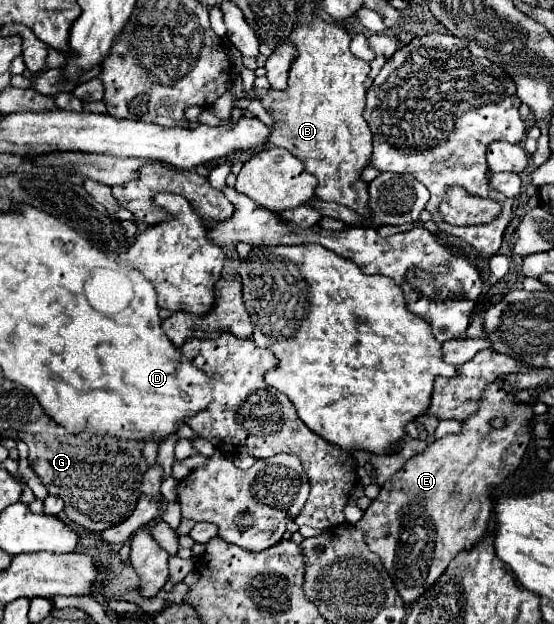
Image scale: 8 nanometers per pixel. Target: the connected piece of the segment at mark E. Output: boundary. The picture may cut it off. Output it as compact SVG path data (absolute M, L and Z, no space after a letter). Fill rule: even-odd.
M491 383L479 403L479 411L471 415L463 423L463 431L459 435L447 435L437 441L433 441L423 453L411 457L401 471L397 471L385 487L381 487L377 499L369 505L363 519L355 523L357 529L365 533L365 543L373 553L377 553L383 561L383 567L387 569L389 577L393 579L397 591L401 593L403 601L411 605L421 593L445 573L449 567L449 561L461 551L469 551L475 543L479 543L489 527L491 519L491 497L493 489L511 475L525 455L525 449L529 445L531 433L529 433L529 419L533 417L533 411L529 405L517 405L517 399L513 395L507 395L501 387L501 383ZM503 417L507 425L503 429L493 429L489 425L489 419Z

